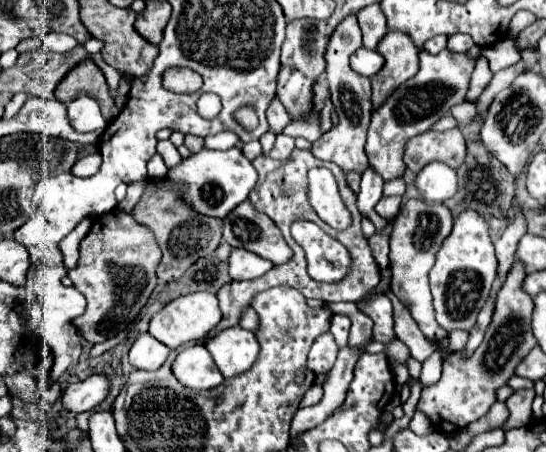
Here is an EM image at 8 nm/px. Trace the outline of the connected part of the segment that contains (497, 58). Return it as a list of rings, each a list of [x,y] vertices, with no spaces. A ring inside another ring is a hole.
[[[507,37],[507,39],[503,39],[503,41],[495,43],[495,45],[483,47],[481,55],[487,57],[493,73],[497,73],[497,71],[501,71],[505,67],[511,67],[511,65],[515,65],[521,59],[513,37]]]

